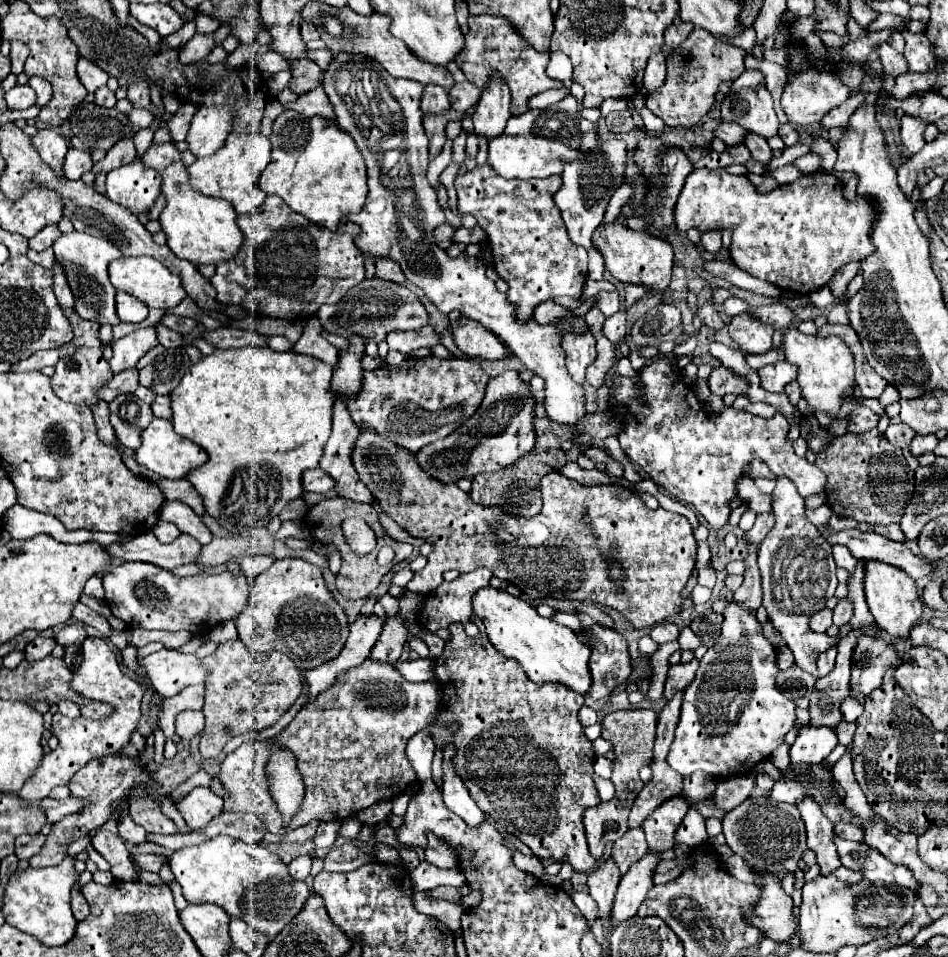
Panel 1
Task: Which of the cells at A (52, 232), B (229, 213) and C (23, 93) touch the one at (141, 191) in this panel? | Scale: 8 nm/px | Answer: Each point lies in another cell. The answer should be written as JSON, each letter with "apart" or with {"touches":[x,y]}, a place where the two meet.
{"A":"apart","B":{"touches":[154,170]},"C":"apart"}

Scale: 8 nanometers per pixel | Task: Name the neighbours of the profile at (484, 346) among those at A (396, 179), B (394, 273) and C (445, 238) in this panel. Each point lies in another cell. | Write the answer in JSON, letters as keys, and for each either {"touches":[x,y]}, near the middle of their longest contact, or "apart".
{"A":{"touches":[492,331]},"B":"apart","C":"apart"}

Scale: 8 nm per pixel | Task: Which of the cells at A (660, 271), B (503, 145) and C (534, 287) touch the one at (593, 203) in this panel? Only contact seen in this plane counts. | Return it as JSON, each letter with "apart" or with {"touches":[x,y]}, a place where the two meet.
{"A":{"touches":[594,231]},"B":{"touches":[569,160]},"C":{"touches":[562,217]}}

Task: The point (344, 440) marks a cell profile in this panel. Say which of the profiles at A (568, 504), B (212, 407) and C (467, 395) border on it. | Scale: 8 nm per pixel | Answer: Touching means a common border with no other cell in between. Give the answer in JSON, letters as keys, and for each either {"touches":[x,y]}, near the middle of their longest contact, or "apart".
{"A":{"touches":[358,473]},"B":{"touches":[328,437]},"C":{"touches":[351,418]}}

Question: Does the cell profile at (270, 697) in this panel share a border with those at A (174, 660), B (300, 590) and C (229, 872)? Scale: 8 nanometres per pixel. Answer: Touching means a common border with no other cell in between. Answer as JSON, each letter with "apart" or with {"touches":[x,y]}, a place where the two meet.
{"A":{"touches":[207,669]},"B":{"touches":[271,650]},"C":"apart"}

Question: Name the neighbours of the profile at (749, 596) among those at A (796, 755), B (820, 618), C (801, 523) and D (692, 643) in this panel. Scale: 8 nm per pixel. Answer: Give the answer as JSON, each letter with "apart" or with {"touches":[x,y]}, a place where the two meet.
{"A":"apart","B":"apart","C":{"touches":[760,575]},"D":"apart"}

